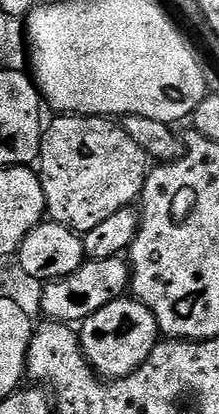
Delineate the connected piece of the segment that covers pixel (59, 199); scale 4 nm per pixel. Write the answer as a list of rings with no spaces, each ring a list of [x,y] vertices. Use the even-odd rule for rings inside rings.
[[[55,116],[52,122],[50,119],[49,125],[43,131],[43,142],[39,145],[37,173],[41,180],[41,188],[45,192],[45,204],[47,205],[47,214],[49,215],[50,221],[61,224],[62,226],[67,226],[70,230],[74,230],[80,235],[85,235],[93,228],[97,228],[97,224],[101,224],[101,220],[109,220],[109,216],[113,216],[113,212],[117,212],[121,208],[132,205],[132,203],[142,195],[143,185],[149,173],[149,159],[144,150],[137,144],[137,140],[133,140],[133,136],[129,136],[129,132],[125,132],[122,125],[120,125],[118,121],[112,120],[110,117]]]

